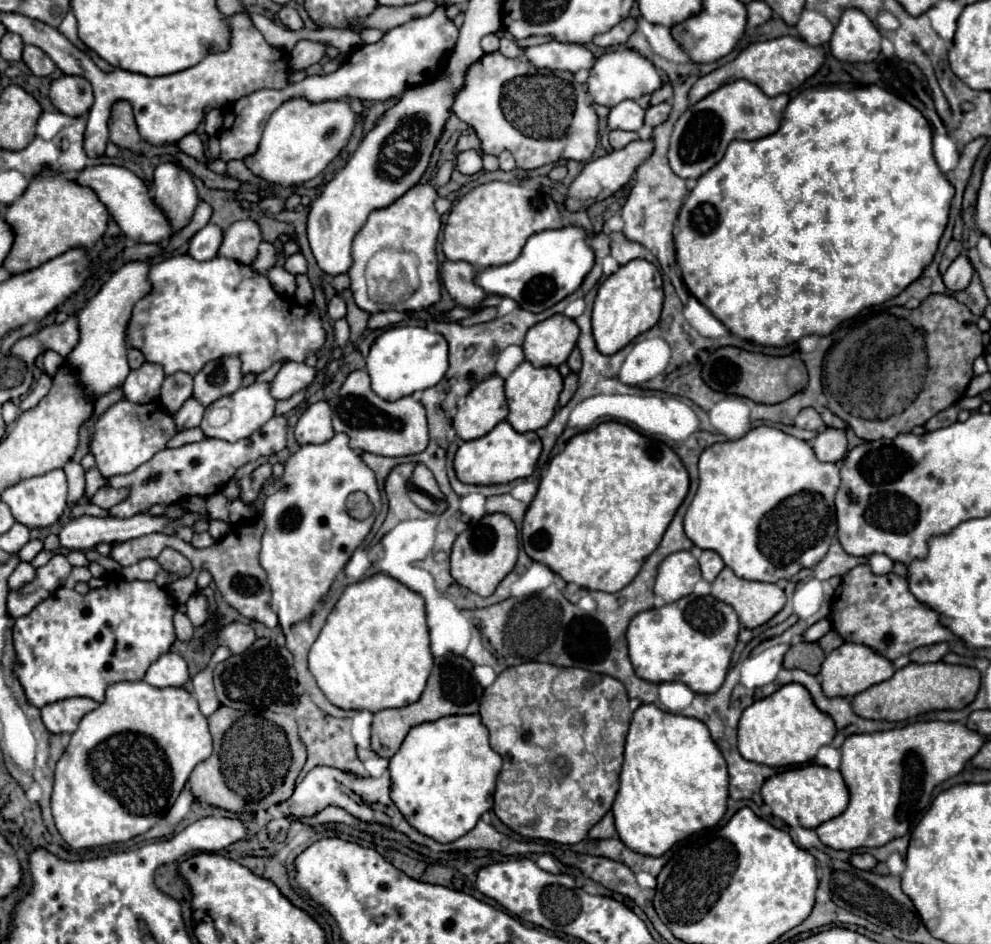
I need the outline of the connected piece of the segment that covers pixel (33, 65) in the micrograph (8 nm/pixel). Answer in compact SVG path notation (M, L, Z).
M24 46L22 60L28 64L28 68L36 76L50 76L56 68L56 64L50 60L50 56L46 52L42 52L38 46Z

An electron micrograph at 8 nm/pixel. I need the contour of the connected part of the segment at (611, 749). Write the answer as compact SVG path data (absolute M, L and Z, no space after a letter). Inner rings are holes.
M526 662L520 666L510 666L506 668L492 686L484 690L482 704L480 704L480 718L482 724L490 730L490 746L502 756L504 766L498 774L496 780L496 794L494 794L494 814L500 818L502 824L506 824L510 830L520 834L526 840L550 840L558 844L578 844L582 842L590 828L602 820L602 816L610 810L614 796L618 792L618 776L620 776L620 766L622 766L622 754L624 754L624 744L626 744L626 734L630 728L632 720L632 710L628 708L628 696L626 688L622 682L618 682L612 676L606 674L594 674L584 668L560 668L552 664L542 664L542 662Z

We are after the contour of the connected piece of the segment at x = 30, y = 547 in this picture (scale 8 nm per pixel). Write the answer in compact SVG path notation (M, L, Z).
M30 540L16 556L20 558L20 562L30 562L30 560L34 560L34 556L36 556L40 550L42 550L42 542L40 542L40 540Z

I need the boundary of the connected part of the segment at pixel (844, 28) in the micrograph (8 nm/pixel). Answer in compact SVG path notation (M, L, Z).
M848 8L830 40L834 58L842 62L872 62L880 54L882 36L864 12Z

